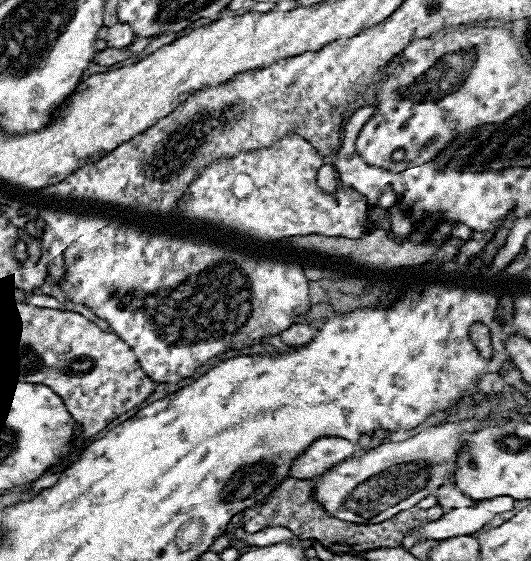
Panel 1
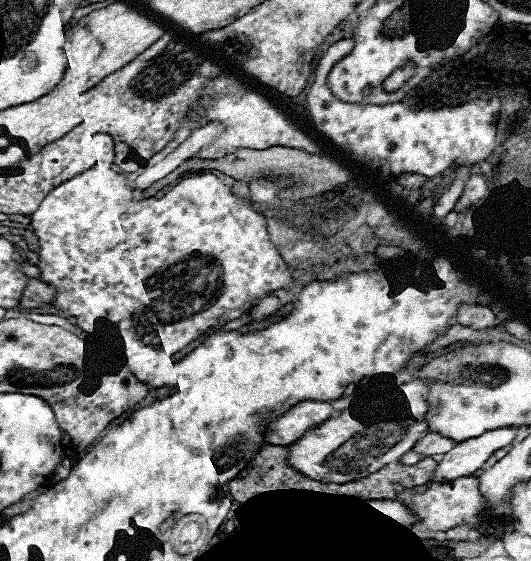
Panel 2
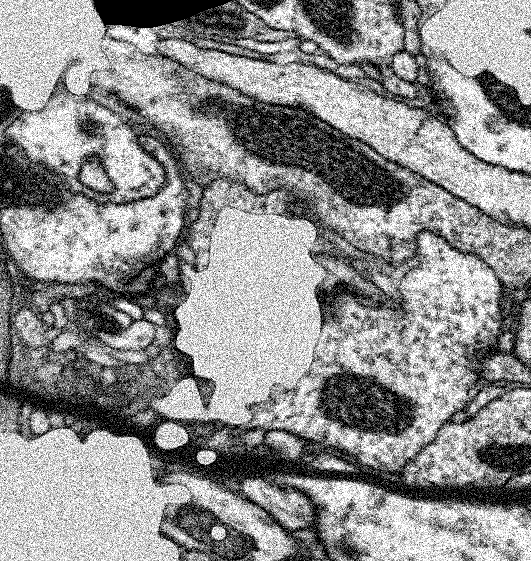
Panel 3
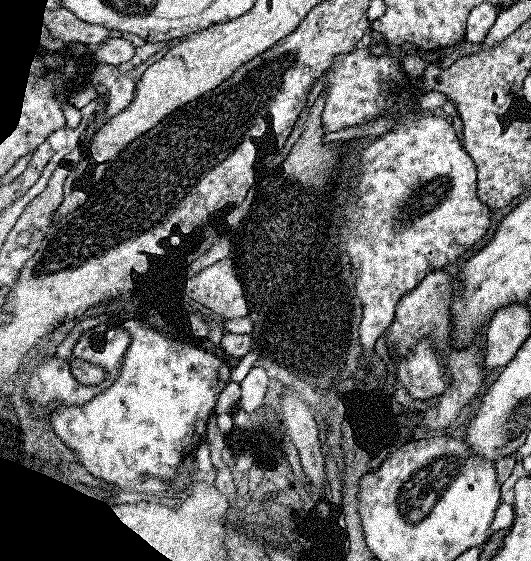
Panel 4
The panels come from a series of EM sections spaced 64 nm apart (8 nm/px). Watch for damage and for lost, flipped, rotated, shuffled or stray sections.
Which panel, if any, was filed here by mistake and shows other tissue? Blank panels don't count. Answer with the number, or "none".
none

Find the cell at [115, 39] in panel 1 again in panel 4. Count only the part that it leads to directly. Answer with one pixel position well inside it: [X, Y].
[114, 52]

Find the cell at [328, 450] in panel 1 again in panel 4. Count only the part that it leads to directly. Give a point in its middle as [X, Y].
[507, 333]

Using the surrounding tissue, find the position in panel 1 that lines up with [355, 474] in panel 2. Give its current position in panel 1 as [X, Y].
[363, 516]

